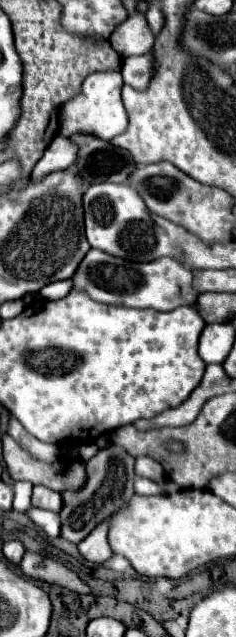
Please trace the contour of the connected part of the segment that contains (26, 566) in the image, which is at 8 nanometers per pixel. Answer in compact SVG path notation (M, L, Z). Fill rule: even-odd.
M25 553L19 567L25 577L45 581L49 585L57 585L57 587L63 587L75 593L91 593L91 589L71 569L67 569L65 565L53 559L41 557L37 553Z

